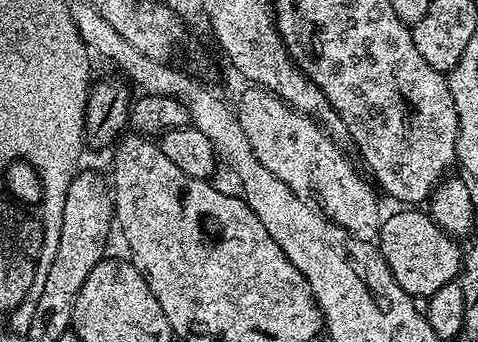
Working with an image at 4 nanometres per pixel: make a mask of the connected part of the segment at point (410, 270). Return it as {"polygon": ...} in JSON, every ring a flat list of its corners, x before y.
{"polygon":[[396,209,380,225,378,250,394,281,411,297,429,297,460,274,462,247,436,224,427,210]]}

